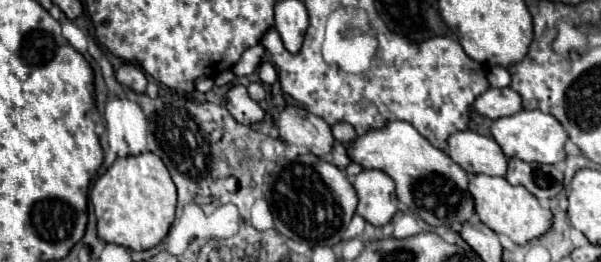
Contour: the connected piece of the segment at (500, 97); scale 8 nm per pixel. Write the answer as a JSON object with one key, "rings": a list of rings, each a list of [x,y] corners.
{"rings":[[[490,88],[476,98],[474,110],[484,118],[494,120],[514,114],[514,110],[522,110],[522,100],[510,88]]]}

